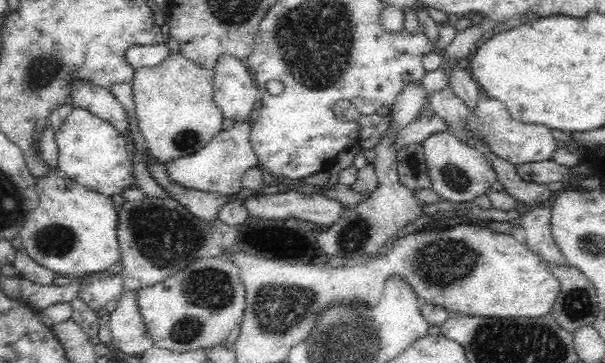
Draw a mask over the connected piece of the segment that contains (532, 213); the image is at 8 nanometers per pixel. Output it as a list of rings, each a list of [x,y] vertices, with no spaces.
[[[540,205],[537,208],[522,211],[519,218],[521,224],[520,237],[528,248],[550,265],[560,264],[572,266],[558,248],[552,235],[551,207]]]

